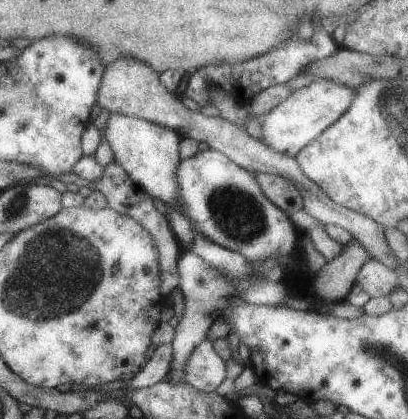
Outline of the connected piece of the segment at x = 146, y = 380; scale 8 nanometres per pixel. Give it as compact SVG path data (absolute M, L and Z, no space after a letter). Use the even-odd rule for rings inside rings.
M174 344L158 346L147 367L132 381L129 388L144 388L167 380L175 359Z

